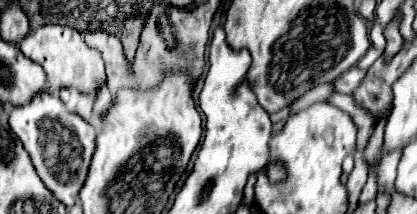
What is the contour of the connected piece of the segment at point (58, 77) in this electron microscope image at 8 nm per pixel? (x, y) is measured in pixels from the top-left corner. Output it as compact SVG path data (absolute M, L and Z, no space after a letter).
M39 26L19 42L19 48L27 58L45 68L51 92L63 86L75 86L77 90L89 92L93 96L95 90L105 84L105 66L101 60L101 52L89 48L83 42L81 34L69 26Z

